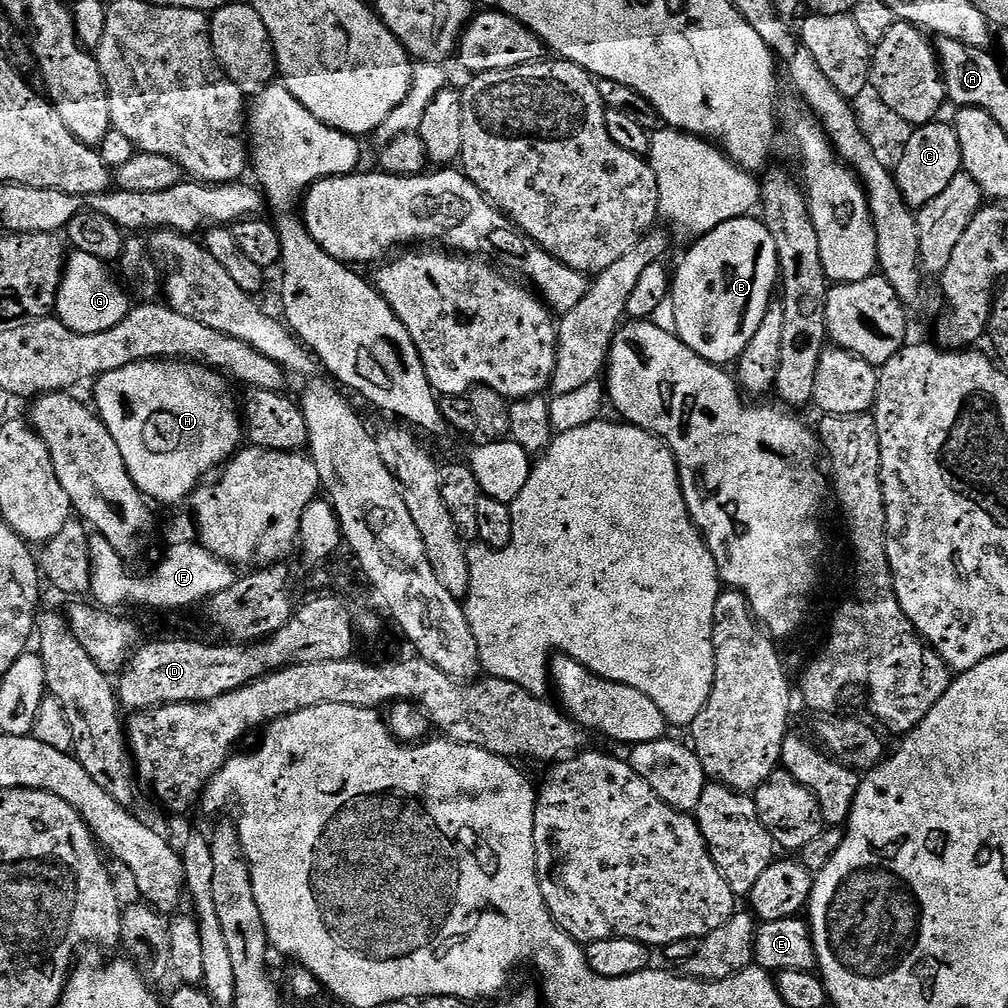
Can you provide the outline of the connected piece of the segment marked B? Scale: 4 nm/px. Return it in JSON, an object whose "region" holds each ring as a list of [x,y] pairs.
{"region":[[[751,215],[740,216],[735,220],[718,225],[712,232],[701,235],[696,245],[684,256],[680,269],[675,270],[671,281],[670,299],[678,318],[678,335],[687,348],[694,350],[711,364],[728,366],[728,363],[739,361],[750,338],[758,334],[766,310],[774,303],[772,291],[777,291],[780,280],[780,263],[774,238],[765,226],[763,219],[752,220]]]}

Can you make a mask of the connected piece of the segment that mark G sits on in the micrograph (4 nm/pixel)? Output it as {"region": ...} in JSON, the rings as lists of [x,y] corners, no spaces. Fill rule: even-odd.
{"region":[[[73,251],[67,257],[64,277],[58,290],[55,315],[68,328],[82,334],[98,334],[118,326],[126,318],[130,307],[124,288],[112,277],[112,272],[105,261],[94,258],[94,254]]]}

